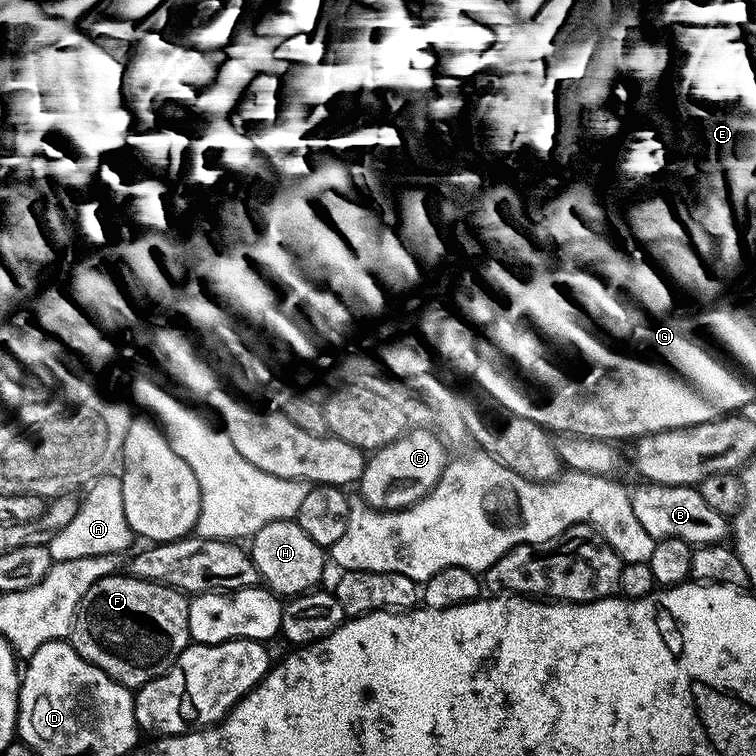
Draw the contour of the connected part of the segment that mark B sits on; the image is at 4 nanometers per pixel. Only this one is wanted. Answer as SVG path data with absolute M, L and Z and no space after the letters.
M647 482L639 486L641 488L633 487L630 492L634 514L638 522L642 522L646 534L650 534L656 541L666 538L682 538L682 542L699 546L719 544L729 535L729 521L708 505L706 498L702 498L699 487L662 486Z

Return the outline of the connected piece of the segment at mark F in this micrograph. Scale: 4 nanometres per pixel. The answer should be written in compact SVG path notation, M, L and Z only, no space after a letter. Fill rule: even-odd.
M113 574L102 578L94 582L90 590L86 590L76 611L76 617L72 619L72 649L82 658L86 658L86 662L98 666L98 670L102 670L122 686L133 690L141 688L146 682L170 670L182 650L188 647L188 601L189 597L185 593L165 584L146 582L142 578L127 574Z

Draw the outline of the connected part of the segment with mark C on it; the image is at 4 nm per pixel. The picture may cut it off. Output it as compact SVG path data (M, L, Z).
M409 427L404 435L377 448L367 457L358 481L358 495L380 512L400 512L417 504L423 496L430 494L430 490L434 490L449 459L449 451L433 432L425 428Z

